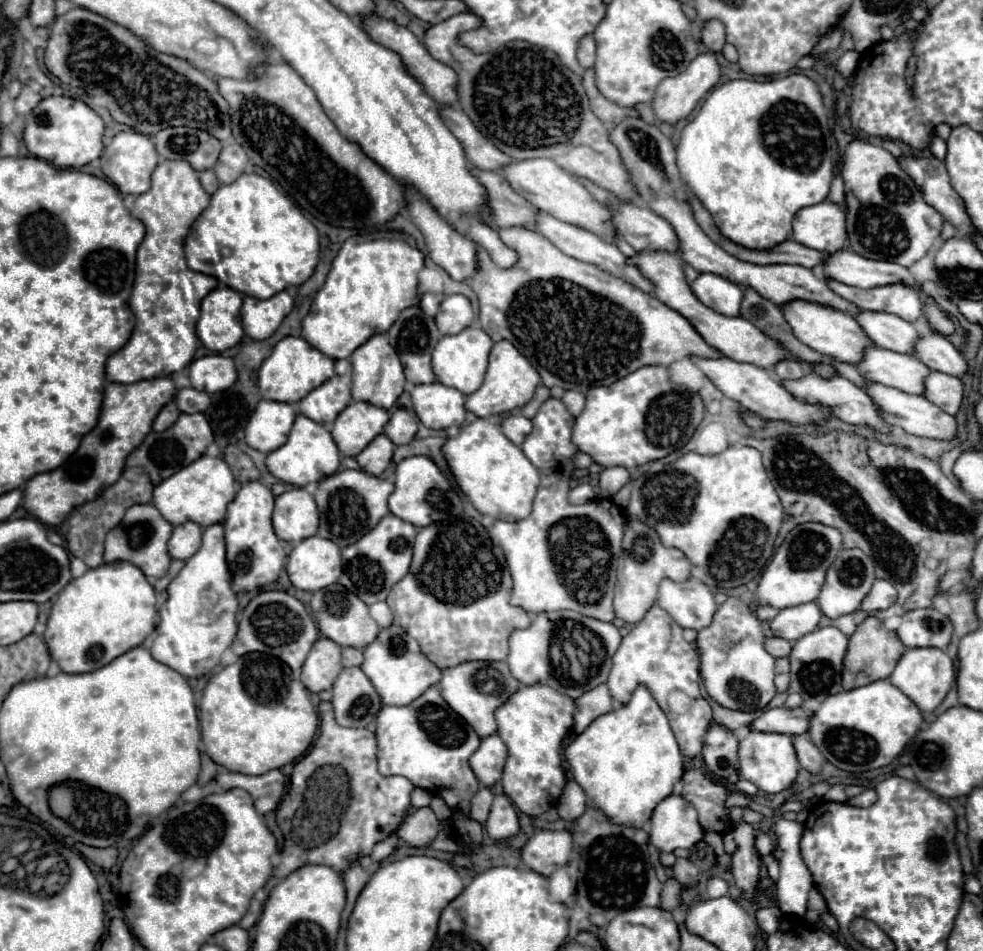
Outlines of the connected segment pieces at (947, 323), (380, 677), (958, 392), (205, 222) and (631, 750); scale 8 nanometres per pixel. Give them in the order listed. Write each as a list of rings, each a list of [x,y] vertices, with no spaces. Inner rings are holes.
[[[923,296],[923,302],[925,302],[925,316],[929,318],[929,322],[931,322],[931,326],[939,332],[939,334],[951,334],[953,332],[953,322],[951,322],[951,318],[931,300],[931,298],[927,298],[927,296]]]
[[[389,626],[383,628],[377,638],[365,646],[363,650],[365,660],[361,668],[373,682],[375,690],[379,692],[383,704],[391,706],[407,706],[415,698],[419,698],[429,686],[437,684],[441,680],[441,670],[427,660],[427,656],[421,652],[419,644],[415,638],[411,638],[401,626]]]
[[[929,372],[925,378],[925,390],[923,396],[939,406],[943,412],[955,416],[959,406],[961,406],[961,398],[963,398],[963,384],[959,378],[943,374],[943,372]]]
[[[241,174],[235,182],[219,186],[211,194],[209,206],[199,214],[185,238],[185,258],[191,270],[209,274],[245,296],[271,298],[277,290],[301,286],[309,280],[319,262],[319,232],[271,180],[259,174]]]
[[[643,684],[635,688],[627,704],[597,716],[577,734],[565,748],[565,758],[575,782],[595,806],[601,806],[613,822],[629,822],[629,826],[645,824],[657,802],[673,792],[675,782],[683,774],[683,754],[667,716]]]

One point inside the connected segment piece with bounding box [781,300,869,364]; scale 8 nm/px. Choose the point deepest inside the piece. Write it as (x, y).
(829, 331)

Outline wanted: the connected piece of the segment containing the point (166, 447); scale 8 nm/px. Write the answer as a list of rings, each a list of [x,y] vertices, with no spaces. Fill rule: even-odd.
[[[181,414],[169,430],[149,432],[141,442],[141,446],[127,456],[127,464],[121,478],[113,486],[105,488],[93,502],[87,502],[85,506],[73,510],[73,514],[69,514],[69,518],[61,524],[61,534],[67,540],[67,550],[73,556],[81,558],[89,568],[103,564],[105,534],[121,522],[125,510],[133,504],[151,502],[151,490],[165,478],[173,476],[179,468],[203,456],[205,448],[211,442],[213,442],[213,432],[203,414]]]

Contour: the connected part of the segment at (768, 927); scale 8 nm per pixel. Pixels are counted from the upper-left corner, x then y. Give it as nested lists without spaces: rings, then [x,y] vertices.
[[[777,906],[771,908],[757,908],[757,922],[759,928],[767,934],[771,934],[773,930],[777,930],[777,922],[781,918],[781,910]]]

